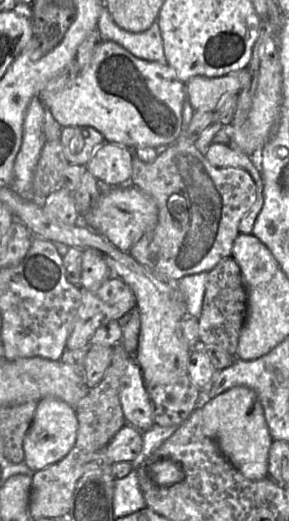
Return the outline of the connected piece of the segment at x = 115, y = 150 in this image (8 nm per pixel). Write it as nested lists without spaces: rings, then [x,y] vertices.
[[[105,142],[93,153],[85,166],[97,179],[111,187],[130,184],[134,150],[115,143]]]

